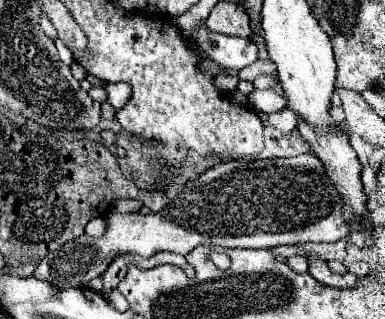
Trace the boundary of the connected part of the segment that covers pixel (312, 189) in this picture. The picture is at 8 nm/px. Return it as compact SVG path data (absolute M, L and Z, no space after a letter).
M315 153L297 155L291 159L269 159L269 161L227 161L207 169L195 181L189 181L183 191L161 211L161 213L109 213L105 217L107 229L103 237L81 235L71 243L65 243L59 251L51 251L37 265L33 277L51 281L57 289L79 289L87 287L93 277L101 277L107 265L123 253L137 253L151 257L159 251L173 251L187 255L197 245L215 245L231 249L269 249L277 245L297 245L305 241L335 243L351 233L351 221L343 217L343 199L327 177L325 165Z

